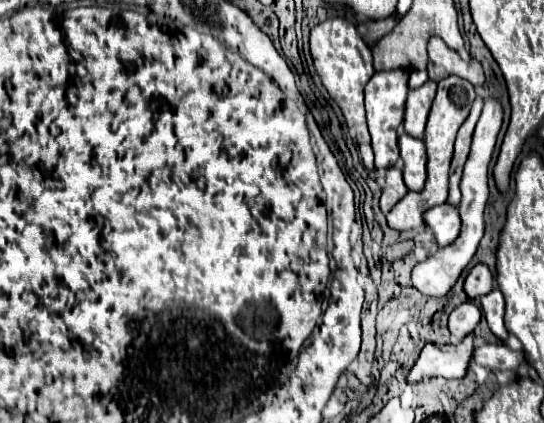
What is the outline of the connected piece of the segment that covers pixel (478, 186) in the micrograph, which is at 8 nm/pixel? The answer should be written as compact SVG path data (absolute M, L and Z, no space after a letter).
M494 99L484 101L484 109L482 109L482 115L480 115L478 125L476 125L470 155L468 155L468 161L464 165L464 173L462 173L462 181L460 181L460 191L462 191L462 199L458 203L458 213L460 213L460 221L462 221L460 235L456 237L454 243L438 249L432 257L418 263L412 271L414 287L428 297L444 297L454 287L456 279L460 277L464 267L474 257L476 247L478 247L478 243L484 235L484 207L486 207L486 201L488 201L488 163L490 163L490 157L492 157L500 127L502 127L502 107L500 107L500 103L494 101Z

